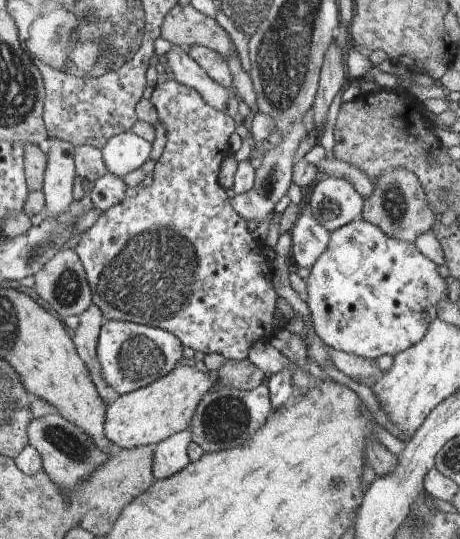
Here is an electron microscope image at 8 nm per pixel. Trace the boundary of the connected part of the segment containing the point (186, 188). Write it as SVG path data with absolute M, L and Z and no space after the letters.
M174 79L157 84L152 91L149 99L156 108L159 120L167 131L167 143L163 153L155 163L153 171L153 183L149 187L137 189L138 196L126 197L126 199L108 211L105 211L98 218L92 227L88 228L86 234L75 247L76 253L85 269L85 274L91 289L91 298L94 305L100 308L104 320L129 321L137 324L146 324L147 326L156 326L162 329L168 329L170 333L175 334L184 347L190 347L194 351L202 353L220 353L226 360L242 361L248 357L250 349L258 343L258 339L266 339L274 331L274 315L276 315L276 301L278 295L272 287L272 281L268 279L270 267L266 265L264 255L256 247L252 235L248 233L246 219L238 211L234 211L233 205L230 205L230 199L226 195L223 186L219 184L218 171L220 163L225 160L224 157L230 155L230 145L228 139L234 133L234 119L230 119L228 114L208 105L200 95L199 90L182 85Z

